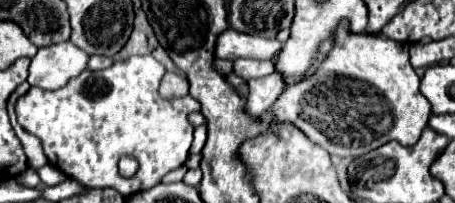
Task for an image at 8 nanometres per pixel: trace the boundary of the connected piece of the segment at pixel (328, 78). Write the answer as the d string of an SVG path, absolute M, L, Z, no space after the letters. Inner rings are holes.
M341 24L341 28L337 28L335 32L335 48L329 52L327 60L321 62L319 70L313 76L309 76L309 80L285 88L279 100L271 106L269 120L273 114L281 122L289 122L295 128L299 128L311 142L325 148L329 154L343 156L343 158L359 158L391 140L397 140L403 146L417 144L421 132L429 122L431 106L427 104L427 98L423 98L423 94L419 92L419 76L409 64L407 44L393 42L383 34L381 36L353 34L349 32L347 24ZM351 116L369 116L369 128L353 120Z

